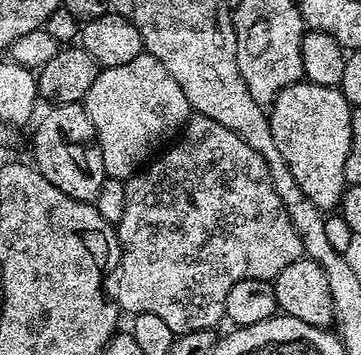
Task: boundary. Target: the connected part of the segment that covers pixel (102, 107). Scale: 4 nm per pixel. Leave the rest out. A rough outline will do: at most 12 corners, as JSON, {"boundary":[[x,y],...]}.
{"boundary":[[146,52],[101,69],[82,104],[105,175],[131,178],[190,117]]}

